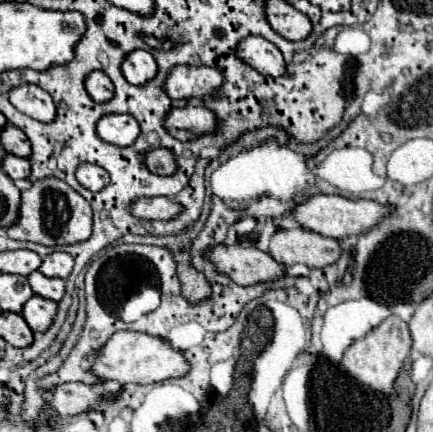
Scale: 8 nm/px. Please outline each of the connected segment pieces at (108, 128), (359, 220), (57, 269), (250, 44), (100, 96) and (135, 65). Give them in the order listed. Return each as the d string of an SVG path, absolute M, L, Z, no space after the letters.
M104 114L96 122L96 132L108 144L130 146L136 140L140 128L138 122L128 114Z
M314 194L306 198L304 202L296 204L296 208L290 212L294 220L300 222L302 228L318 232L328 238L342 238L342 236L352 236L352 234L362 234L374 224L378 224L380 218L388 214L386 206L380 206L372 200L348 200L344 196L328 196L328 194Z
M52 252L42 260L40 272L48 278L66 278L72 272L74 258L66 252Z
M246 36L242 42L238 42L236 56L260 74L266 74L266 76L284 74L282 52L262 36Z
M94 70L86 76L86 92L90 94L90 98L94 102L106 102L110 100L110 96L114 94L114 84L110 82L110 78L100 72L100 70Z
M132 50L122 60L120 70L130 84L144 84L146 80L156 76L156 60L146 50Z

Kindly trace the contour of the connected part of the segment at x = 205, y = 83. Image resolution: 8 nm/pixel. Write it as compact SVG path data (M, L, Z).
M174 66L164 80L164 90L170 98L194 98L212 94L222 84L222 74L208 66Z

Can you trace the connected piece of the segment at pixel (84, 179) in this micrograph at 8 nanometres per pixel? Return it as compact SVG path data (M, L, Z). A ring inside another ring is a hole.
M84 162L84 164L80 164L80 166L76 168L76 180L78 180L84 188L88 188L88 190L92 190L92 192L98 192L98 190L102 190L102 188L110 182L110 176L108 176L108 172L106 172L102 166Z

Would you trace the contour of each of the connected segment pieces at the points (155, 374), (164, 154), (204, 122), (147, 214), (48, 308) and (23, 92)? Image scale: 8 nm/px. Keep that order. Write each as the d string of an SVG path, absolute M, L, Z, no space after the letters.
M114 332L108 342L92 356L92 372L100 380L116 380L120 384L152 384L166 378L178 378L188 372L188 364L180 350L170 348L162 338L154 338L140 332Z
M154 148L154 150L144 152L144 166L152 174L160 174L160 176L174 174L174 168L176 168L172 152L166 148Z
M186 104L184 108L172 108L164 118L164 130L178 140L192 140L194 136L212 132L214 124L216 116L208 108L194 108L192 104Z
M164 196L158 198L138 198L130 204L130 214L136 218L146 218L146 220L168 220L176 216L182 208Z
M32 296L24 308L22 308L22 316L28 322L28 326L32 330L44 332L50 326L50 320L54 320L54 312L56 312L56 302L54 300L46 300L42 296Z
M20 84L8 92L8 98L14 108L18 108L34 120L50 122L56 116L52 96L36 84Z

